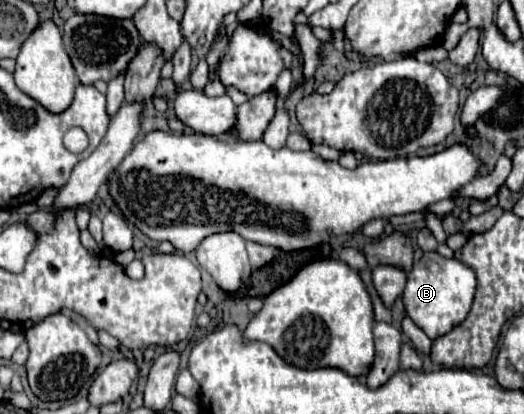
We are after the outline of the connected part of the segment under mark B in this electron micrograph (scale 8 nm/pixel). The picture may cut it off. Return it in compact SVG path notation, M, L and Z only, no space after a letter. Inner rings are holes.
M424 252L424 256L408 272L408 282L404 288L406 314L428 334L430 340L448 334L458 326L470 312L478 278L476 272L456 258L444 258L438 252Z

